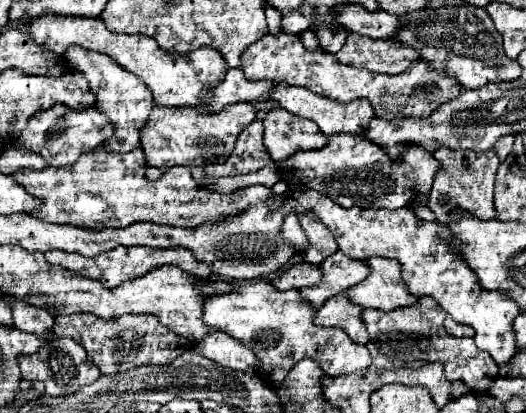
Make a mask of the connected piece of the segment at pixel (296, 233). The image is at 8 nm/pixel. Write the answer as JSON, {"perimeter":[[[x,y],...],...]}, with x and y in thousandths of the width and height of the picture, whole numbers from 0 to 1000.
{"perimeter":[[[548,521],[544,525],[540,550],[536,550],[536,569],[540,569],[540,584],[548,584],[548,588],[555,588],[563,598],[563,608],[574,608],[578,603],[582,569],[578,569],[578,559],[574,559],[563,521]]]}

